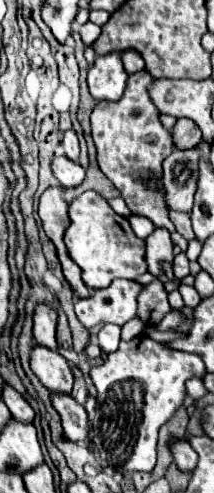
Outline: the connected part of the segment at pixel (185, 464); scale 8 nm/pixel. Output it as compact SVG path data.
M184 439L172 443L172 455L174 455L174 461L178 463L178 467L182 471L192 471L194 465L198 463L198 455L190 447L190 443L184 441Z

